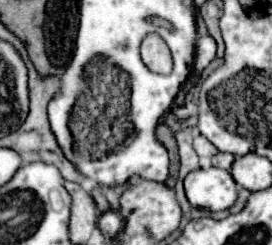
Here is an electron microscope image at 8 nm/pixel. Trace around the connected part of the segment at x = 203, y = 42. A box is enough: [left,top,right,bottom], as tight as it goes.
[194,35,216,71]

